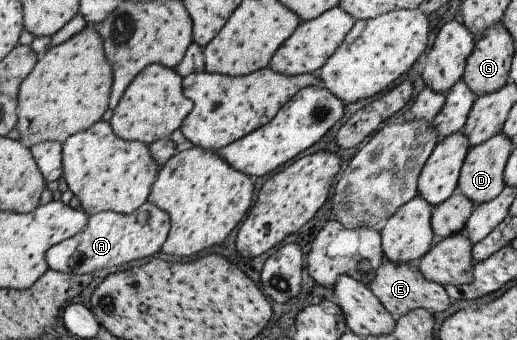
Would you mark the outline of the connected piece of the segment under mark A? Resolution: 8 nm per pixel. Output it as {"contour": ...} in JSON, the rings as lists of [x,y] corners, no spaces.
{"contour":[[[148,201],[131,214],[108,210],[90,216],[81,232],[52,246],[45,253],[45,259],[50,268],[59,272],[91,274],[93,271],[120,267],[124,263],[158,253],[170,230],[171,219],[168,213]]]}

